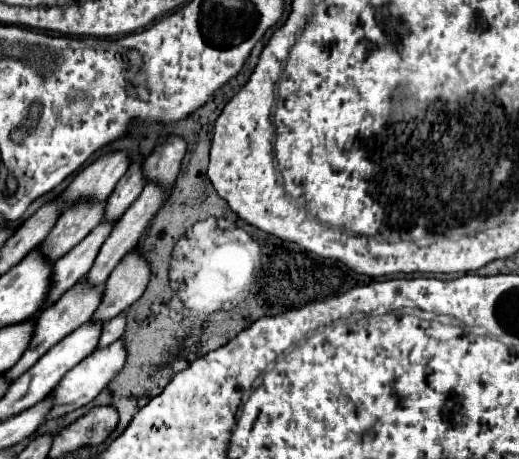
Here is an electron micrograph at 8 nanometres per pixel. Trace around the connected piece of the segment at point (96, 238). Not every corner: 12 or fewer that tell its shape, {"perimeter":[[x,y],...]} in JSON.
{"perimeter":[[101,221],[91,235],[55,261],[47,305],[87,275],[115,225]]}

